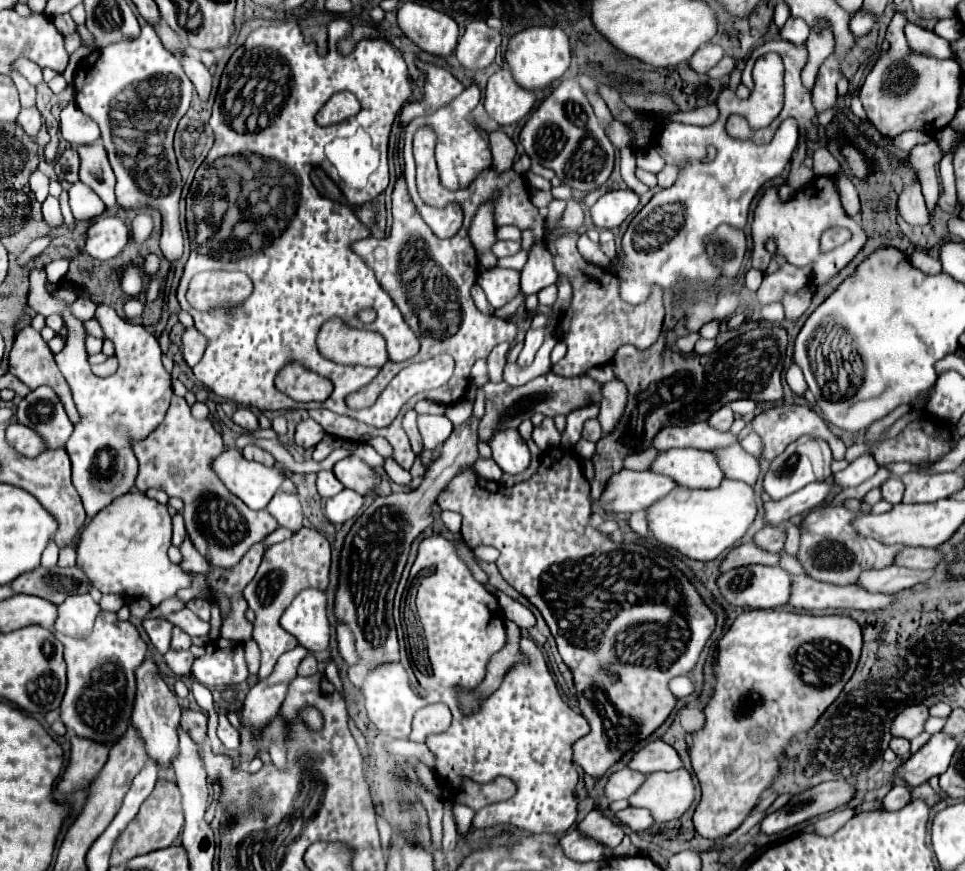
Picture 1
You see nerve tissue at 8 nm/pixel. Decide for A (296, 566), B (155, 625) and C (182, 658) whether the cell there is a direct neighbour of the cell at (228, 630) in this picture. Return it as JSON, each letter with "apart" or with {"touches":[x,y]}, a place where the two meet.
{"A":{"touches":[251,631]},"B":"apart","C":"apart"}

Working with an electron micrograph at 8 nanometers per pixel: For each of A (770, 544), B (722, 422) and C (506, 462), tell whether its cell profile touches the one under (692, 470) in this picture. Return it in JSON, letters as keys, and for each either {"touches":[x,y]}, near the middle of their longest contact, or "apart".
{"A":"apart","B":"apart","C":"apart"}

